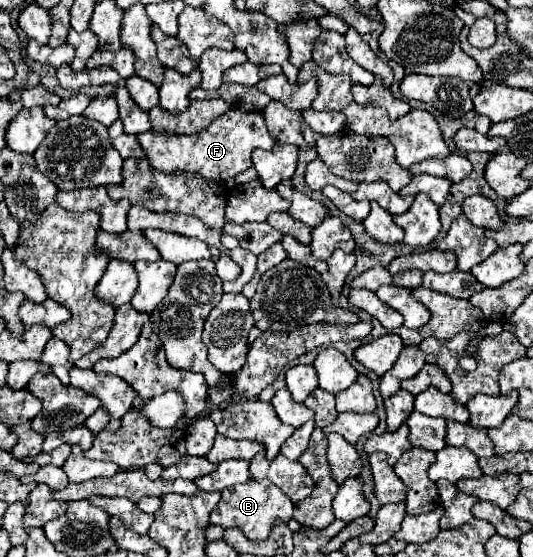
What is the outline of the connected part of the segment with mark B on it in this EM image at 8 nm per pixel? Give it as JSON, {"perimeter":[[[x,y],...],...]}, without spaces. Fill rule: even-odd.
{"perimeter":[[[252,479],[248,483],[234,485],[234,487],[228,487],[222,491],[222,499],[214,507],[214,511],[210,515],[210,523],[220,525],[224,529],[240,527],[248,539],[262,541],[270,533],[274,519],[282,519],[282,521],[292,519],[292,509],[294,509],[292,501],[286,499],[286,495],[282,495],[282,491],[278,491],[278,487],[274,487],[270,481],[266,481],[266,479],[254,481]]]}

